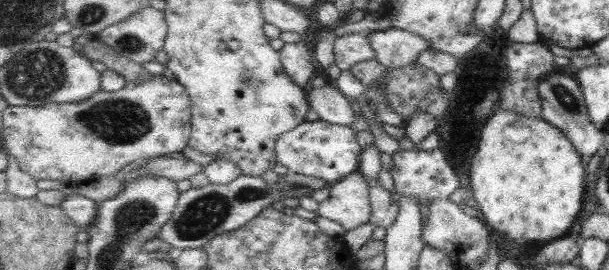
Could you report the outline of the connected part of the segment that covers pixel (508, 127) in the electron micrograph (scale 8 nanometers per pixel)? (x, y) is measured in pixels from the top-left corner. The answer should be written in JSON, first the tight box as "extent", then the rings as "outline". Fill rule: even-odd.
{"extent":[469,107,585,242],"outline":[[[500,107],[487,119],[470,166],[469,188],[479,204],[480,216],[493,228],[513,242],[551,242],[572,235],[577,216],[583,210],[585,166],[578,148],[567,135],[543,117],[528,117]]]}

